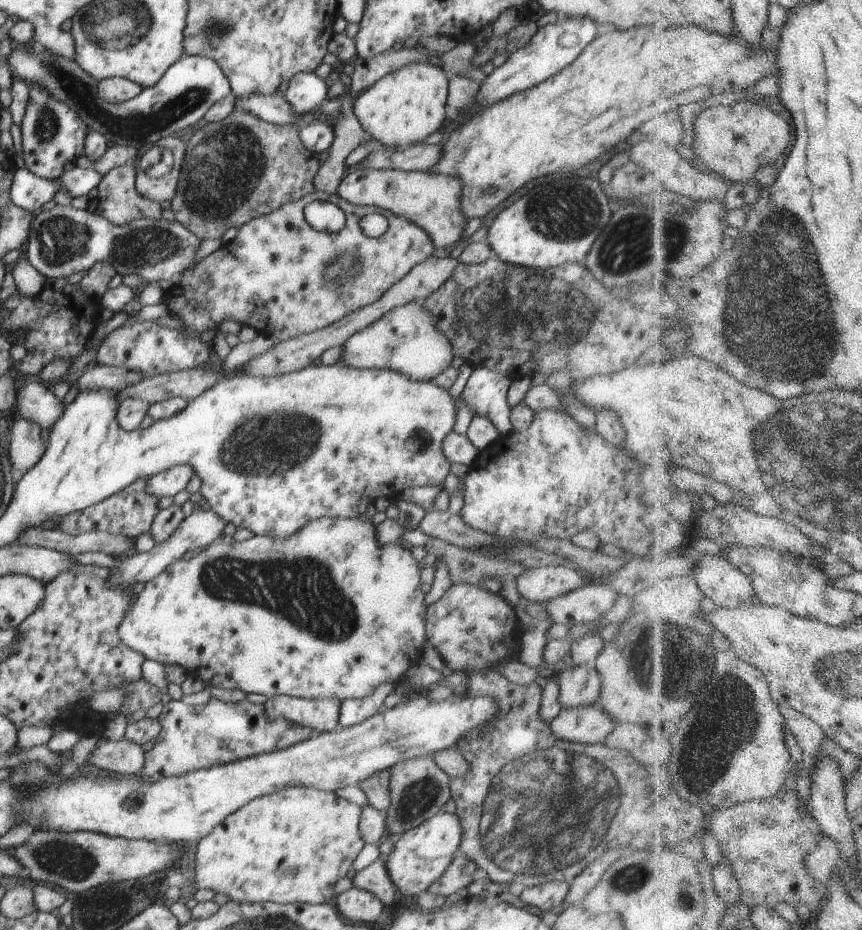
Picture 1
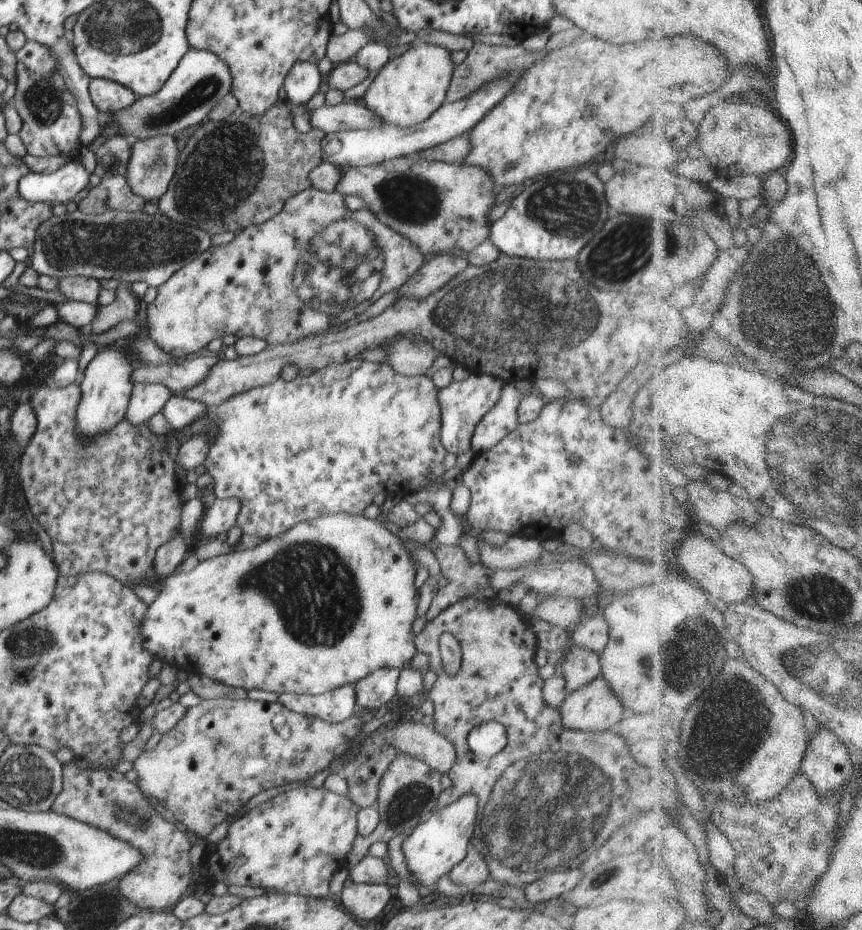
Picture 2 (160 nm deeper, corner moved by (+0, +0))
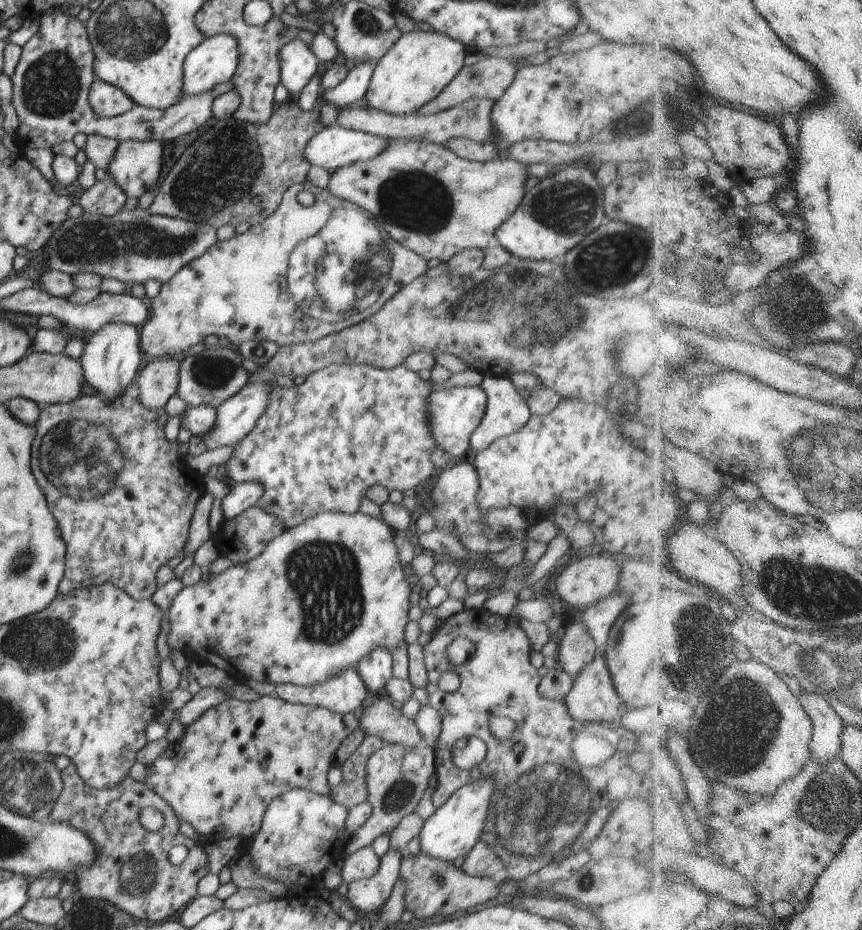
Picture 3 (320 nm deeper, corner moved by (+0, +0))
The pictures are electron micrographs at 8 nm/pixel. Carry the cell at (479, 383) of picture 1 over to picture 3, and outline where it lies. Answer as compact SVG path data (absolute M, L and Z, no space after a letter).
M481 385L457 386L431 392L427 396L427 425L437 448L448 452L451 457L464 457L472 433L481 423L488 398Z

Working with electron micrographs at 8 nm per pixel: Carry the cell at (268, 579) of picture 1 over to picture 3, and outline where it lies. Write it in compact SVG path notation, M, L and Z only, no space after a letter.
M362 511L348 513L320 513L298 526L286 529L282 534L273 538L264 549L264 552L243 565L232 565L218 575L209 574L210 581L196 583L191 587L184 587L172 602L170 608L170 648L186 650L194 648L198 652L198 660L208 660L210 664L222 666L224 670L240 681L253 678L260 682L272 684L295 684L302 686L320 685L331 676L338 674L348 667L356 667L369 652L376 647L386 647L393 650L404 641L404 631L408 620L410 606L410 586L402 571L398 559L398 551L394 545L392 529L380 517L371 517Z

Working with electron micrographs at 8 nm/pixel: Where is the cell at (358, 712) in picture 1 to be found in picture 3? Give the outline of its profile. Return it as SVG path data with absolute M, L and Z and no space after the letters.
M386 647L373 648L356 667L369 692L384 695L385 684L393 677L390 651Z

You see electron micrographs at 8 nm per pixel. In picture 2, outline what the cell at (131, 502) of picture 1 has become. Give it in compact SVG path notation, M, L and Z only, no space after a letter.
M47 383L32 390L30 404L37 418L37 429L25 447L25 451L18 464L17 478L23 490L23 496L34 518L38 520L40 526L44 528L46 534L51 538L51 545L54 553L53 560L57 564L57 570L60 576L76 577L79 574L98 571L101 573L108 573L127 587L140 585L155 587L160 580L153 566L155 552L162 545L166 545L167 542L170 542L179 534L180 513L184 505L181 501L181 490L183 487L182 484L179 484L176 480L176 471L179 470L176 460L172 458L169 450L165 449L164 436L156 436L152 433L148 429L148 423L142 423L136 426L135 424L128 423L126 418L119 420L117 425L113 426L110 430L97 434L95 437L91 438L91 441L87 441L84 437L79 435L76 426L76 415L80 397L81 388L75 383L62 388L52 387Z

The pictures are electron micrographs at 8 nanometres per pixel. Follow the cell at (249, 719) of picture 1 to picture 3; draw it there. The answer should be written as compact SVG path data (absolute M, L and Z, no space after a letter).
M276 694L251 702L230 698L185 726L182 740L171 744L147 768L146 786L169 804L178 822L188 822L199 835L208 836L208 841L256 838L264 811L277 796L294 789L330 796L331 786L326 776L331 765L336 764L336 750L358 726L354 713L340 714L316 705L291 703Z

